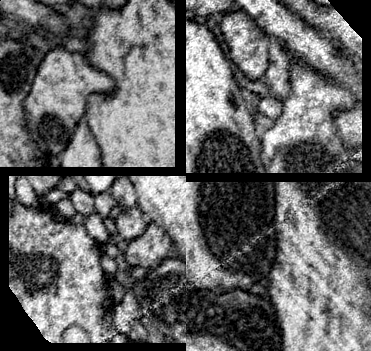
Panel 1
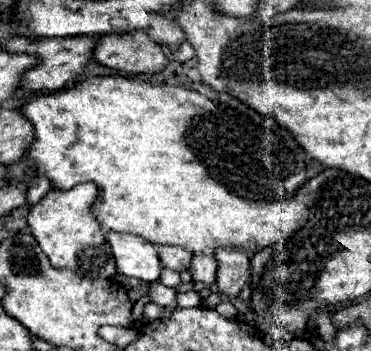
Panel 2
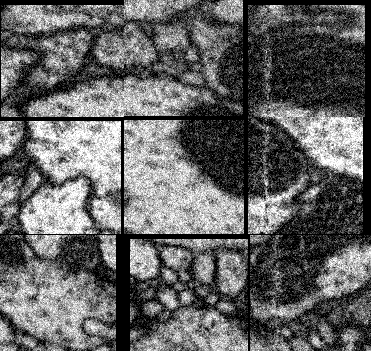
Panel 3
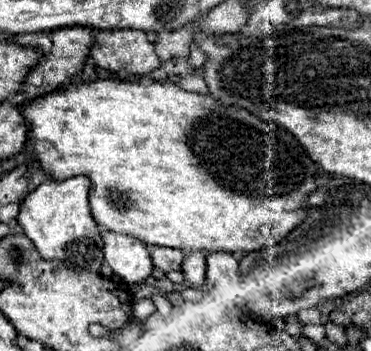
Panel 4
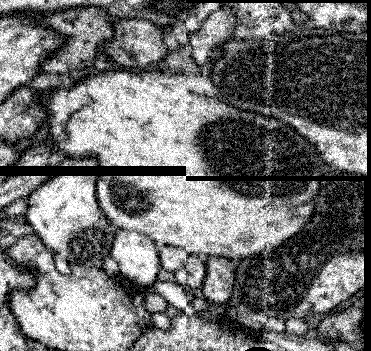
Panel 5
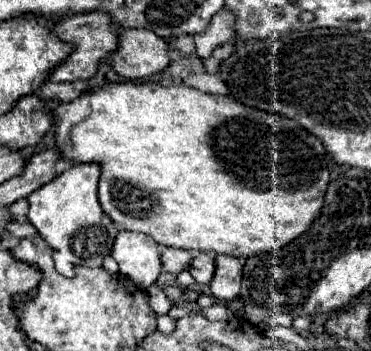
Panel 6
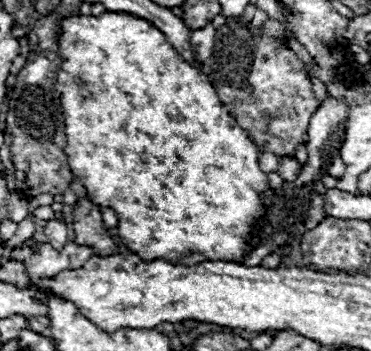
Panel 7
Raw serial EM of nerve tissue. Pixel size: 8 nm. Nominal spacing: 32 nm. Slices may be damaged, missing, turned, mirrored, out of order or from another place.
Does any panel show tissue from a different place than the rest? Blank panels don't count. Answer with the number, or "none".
7

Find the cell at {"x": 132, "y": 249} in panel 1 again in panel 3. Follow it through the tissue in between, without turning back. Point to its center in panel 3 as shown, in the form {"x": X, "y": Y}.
{"x": 233, "y": 267}

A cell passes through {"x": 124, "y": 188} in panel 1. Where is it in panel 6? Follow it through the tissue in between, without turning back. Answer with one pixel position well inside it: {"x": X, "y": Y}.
{"x": 174, "y": 260}

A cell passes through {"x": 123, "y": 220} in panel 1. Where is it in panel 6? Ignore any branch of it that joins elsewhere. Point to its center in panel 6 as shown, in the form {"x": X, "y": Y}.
{"x": 203, "y": 266}

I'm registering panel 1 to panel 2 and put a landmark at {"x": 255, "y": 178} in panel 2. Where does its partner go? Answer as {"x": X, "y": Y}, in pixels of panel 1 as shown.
{"x": 225, "y": 230}

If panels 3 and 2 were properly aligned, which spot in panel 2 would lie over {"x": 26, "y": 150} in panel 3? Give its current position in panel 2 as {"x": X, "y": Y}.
{"x": 36, "y": 153}

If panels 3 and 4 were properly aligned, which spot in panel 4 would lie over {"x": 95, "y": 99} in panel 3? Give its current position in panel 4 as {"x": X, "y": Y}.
{"x": 90, "y": 99}

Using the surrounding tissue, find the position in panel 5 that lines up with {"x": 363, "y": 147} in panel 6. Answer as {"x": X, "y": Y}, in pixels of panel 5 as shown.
{"x": 358, "y": 150}

